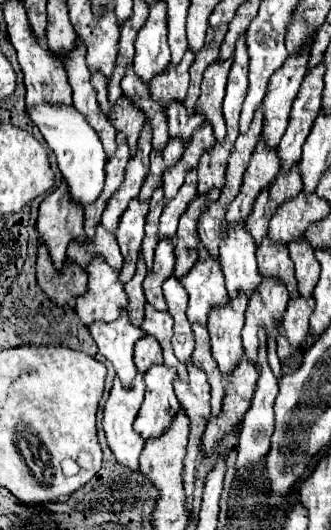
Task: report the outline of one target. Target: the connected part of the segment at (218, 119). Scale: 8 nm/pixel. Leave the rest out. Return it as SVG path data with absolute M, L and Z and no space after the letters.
M228 58L228 62L214 62L212 66L208 66L202 78L200 98L196 102L196 112L204 116L204 120L212 126L216 142L222 142L226 134L226 124L222 116L222 100L226 94L230 64L232 64L232 58Z

